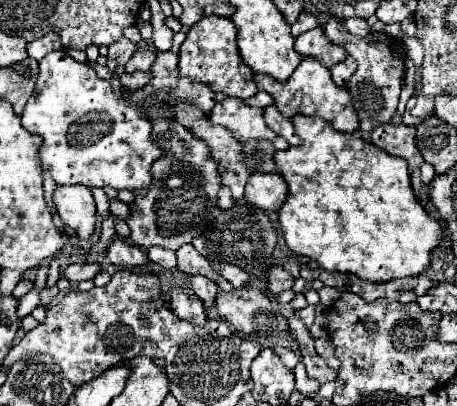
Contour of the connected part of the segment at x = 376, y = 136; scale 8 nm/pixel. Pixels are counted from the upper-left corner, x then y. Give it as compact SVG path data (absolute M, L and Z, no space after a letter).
M378 124L370 134L372 144L382 148L388 154L406 158L408 170L420 168L424 164L424 158L420 156L416 148L416 126L406 124Z

